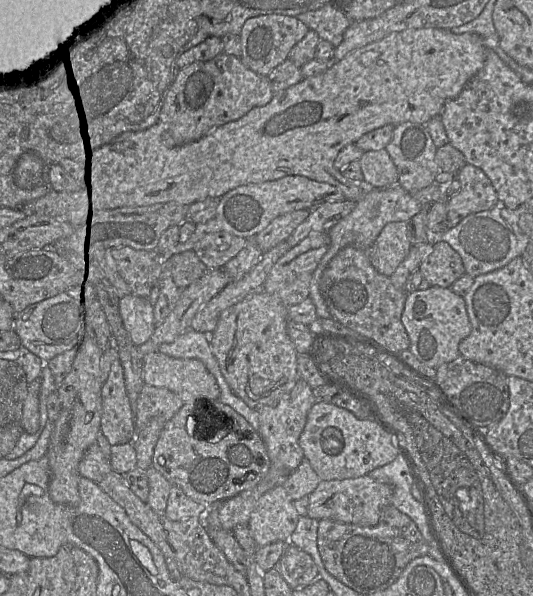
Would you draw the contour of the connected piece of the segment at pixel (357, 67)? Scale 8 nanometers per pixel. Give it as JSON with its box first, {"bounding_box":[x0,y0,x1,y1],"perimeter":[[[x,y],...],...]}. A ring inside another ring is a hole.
{"bounding_box":[25,28,487,222],"perimeter":[[[439,28],[407,29],[391,33],[379,41],[372,42],[350,52],[340,61],[331,62],[330,67],[325,72],[316,76],[303,78],[297,84],[283,91],[276,92],[268,104],[253,108],[240,119],[221,125],[196,141],[179,145],[174,144],[168,132],[165,130],[165,125],[161,122],[142,131],[123,133],[107,146],[98,149],[95,153],[81,161],[83,165],[83,176],[79,180],[74,180],[71,190],[61,192],[50,190],[46,195],[35,200],[25,209],[27,209],[30,214],[56,217],[69,222],[79,222],[80,220],[92,218],[98,215],[99,212],[108,212],[125,206],[148,206],[166,202],[176,202],[189,206],[194,202],[202,201],[206,198],[221,198],[221,196],[228,191],[242,185],[277,180],[288,175],[301,175],[319,182],[330,183],[342,191],[345,199],[358,202],[366,193],[372,191],[374,187],[365,182],[365,180],[353,180],[344,176],[342,171],[335,167],[335,160],[339,152],[346,145],[355,143],[364,134],[386,124],[397,125],[404,122],[427,123],[434,116],[440,115],[445,103],[457,97],[467,82],[483,67],[486,49],[487,43],[485,40],[474,33],[457,34],[448,29]]]}

